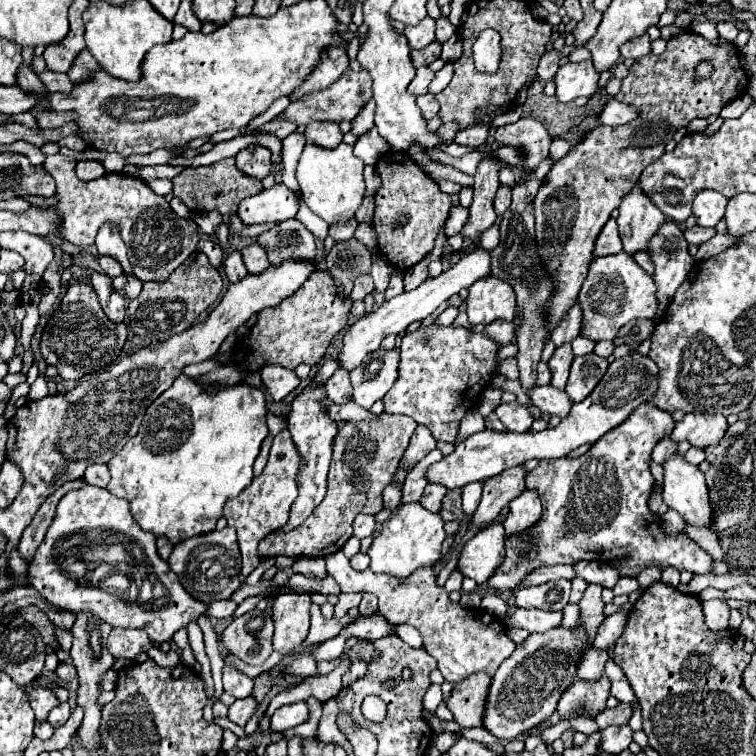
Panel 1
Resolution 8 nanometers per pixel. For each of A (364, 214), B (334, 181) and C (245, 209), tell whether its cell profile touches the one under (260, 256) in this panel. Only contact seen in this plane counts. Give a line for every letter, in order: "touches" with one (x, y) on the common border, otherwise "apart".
A: apart
B: apart
C: apart

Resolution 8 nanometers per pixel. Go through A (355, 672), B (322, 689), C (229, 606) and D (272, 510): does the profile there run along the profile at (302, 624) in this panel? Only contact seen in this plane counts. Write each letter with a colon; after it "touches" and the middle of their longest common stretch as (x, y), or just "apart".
A: apart
B: apart
C: apart
D: apart

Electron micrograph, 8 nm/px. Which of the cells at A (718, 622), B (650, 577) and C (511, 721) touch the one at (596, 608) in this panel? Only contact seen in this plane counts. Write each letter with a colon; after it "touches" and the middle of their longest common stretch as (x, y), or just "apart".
A: apart
B: apart
C: touches (585, 634)

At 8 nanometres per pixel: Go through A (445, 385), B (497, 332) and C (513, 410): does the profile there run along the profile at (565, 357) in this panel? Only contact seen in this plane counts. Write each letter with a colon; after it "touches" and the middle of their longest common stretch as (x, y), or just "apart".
A: apart
B: apart
C: apart

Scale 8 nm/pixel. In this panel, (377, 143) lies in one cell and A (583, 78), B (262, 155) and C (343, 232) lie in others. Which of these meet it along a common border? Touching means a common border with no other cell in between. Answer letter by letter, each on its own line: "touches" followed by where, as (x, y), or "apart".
A: apart
B: apart
C: apart

